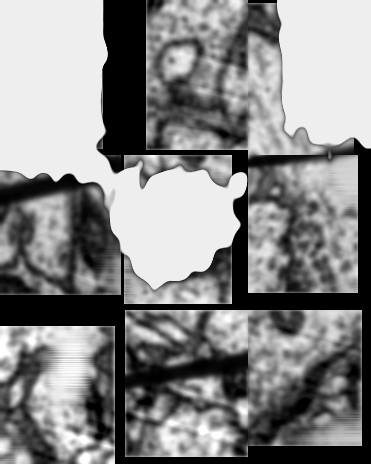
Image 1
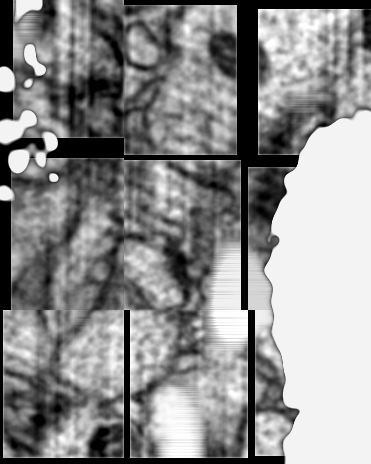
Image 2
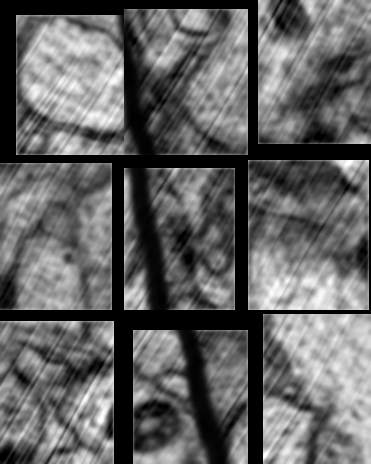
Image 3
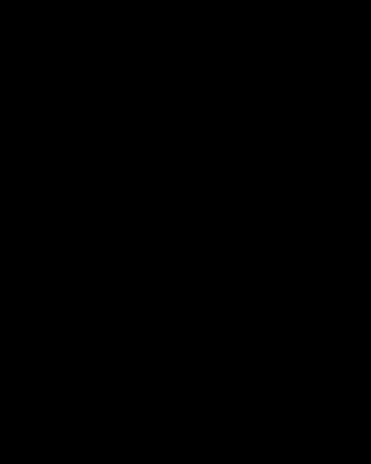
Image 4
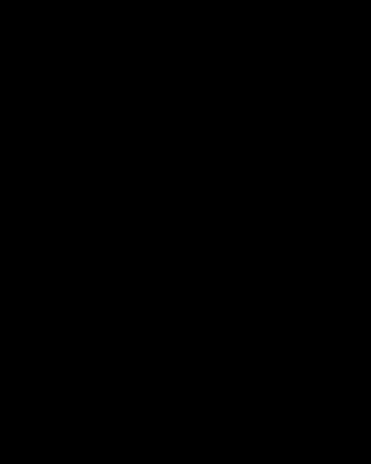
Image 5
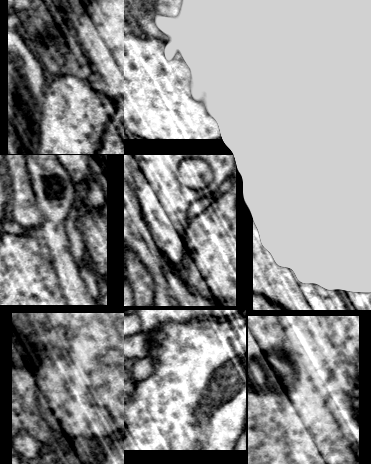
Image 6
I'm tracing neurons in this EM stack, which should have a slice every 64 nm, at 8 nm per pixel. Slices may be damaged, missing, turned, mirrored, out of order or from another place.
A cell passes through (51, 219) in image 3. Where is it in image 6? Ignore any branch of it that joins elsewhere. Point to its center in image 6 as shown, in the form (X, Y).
(144, 369)

